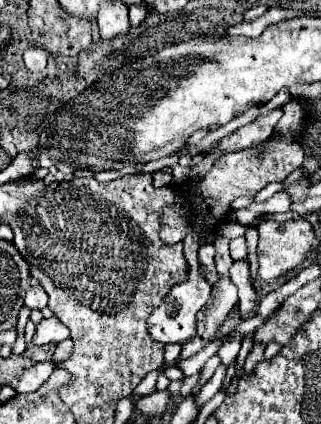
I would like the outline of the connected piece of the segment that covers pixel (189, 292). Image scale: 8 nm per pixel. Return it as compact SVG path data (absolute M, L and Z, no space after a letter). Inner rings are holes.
M191 231L185 239L183 239L183 245L185 245L185 259L187 259L187 265L189 265L189 271L187 271L187 277L183 283L171 287L171 291L165 295L163 303L159 307L153 309L153 313L149 315L147 319L147 331L151 335L151 339L159 341L159 343L183 343L187 341L189 337L195 335L195 313L207 303L209 299L209 293L211 293L211 287L209 283L203 279L203 275L199 273L199 261L197 261L197 249L199 249L199 233Z

